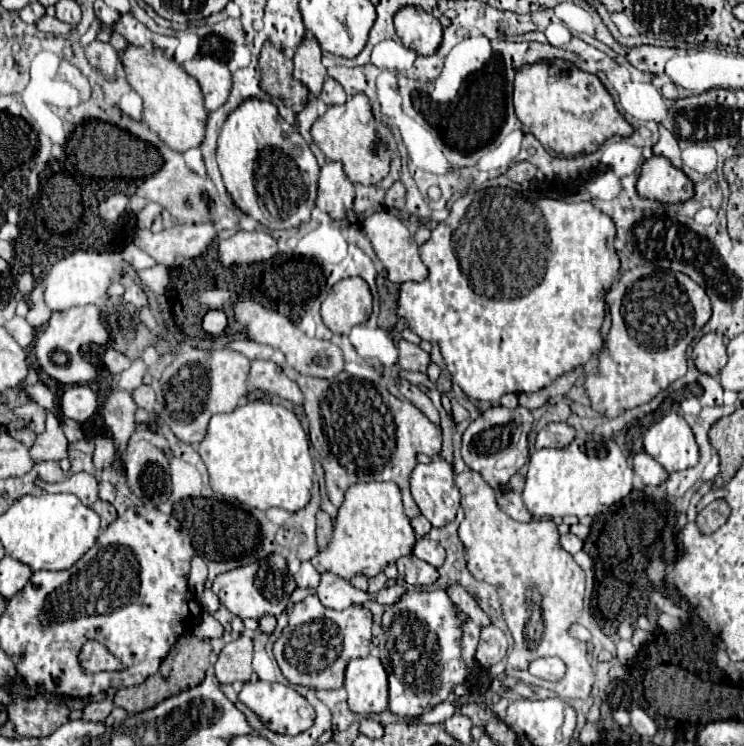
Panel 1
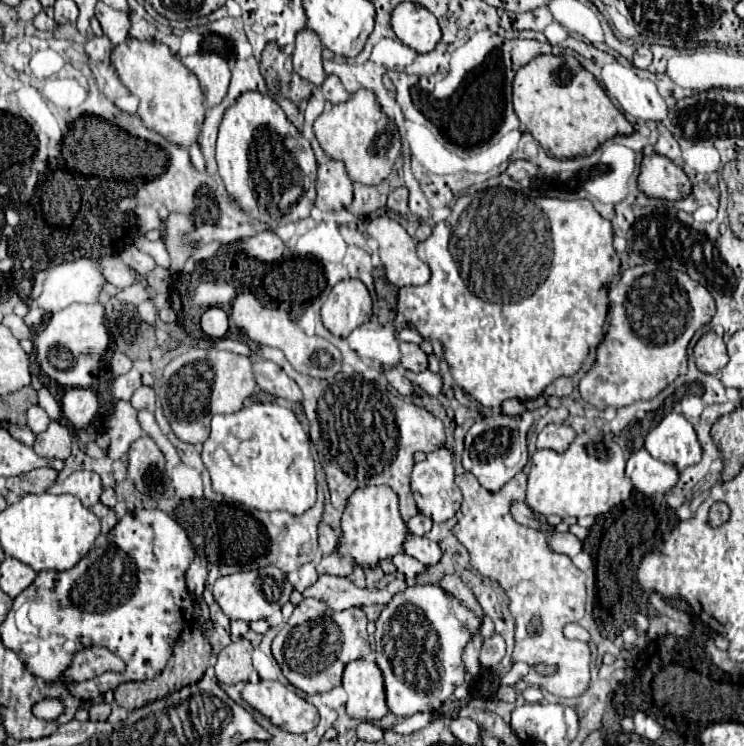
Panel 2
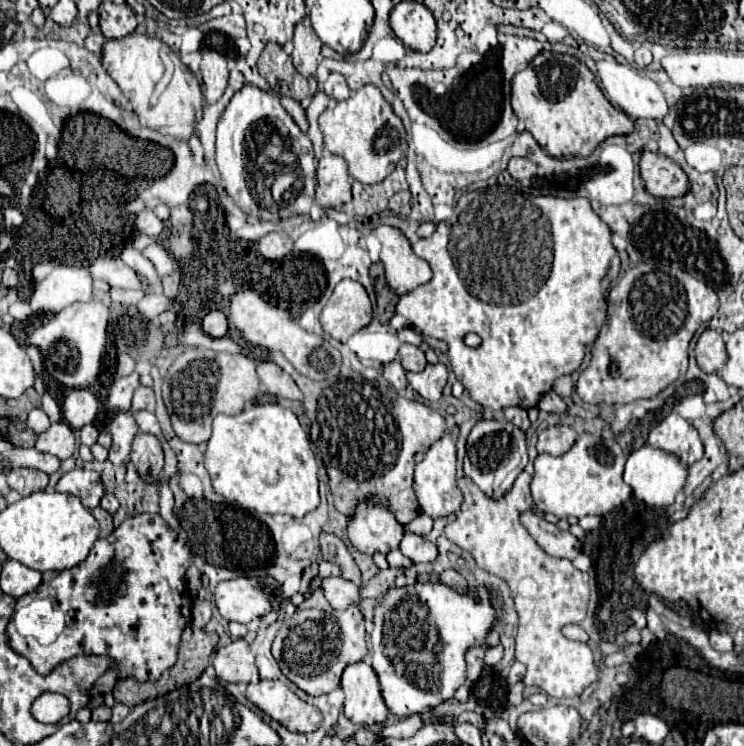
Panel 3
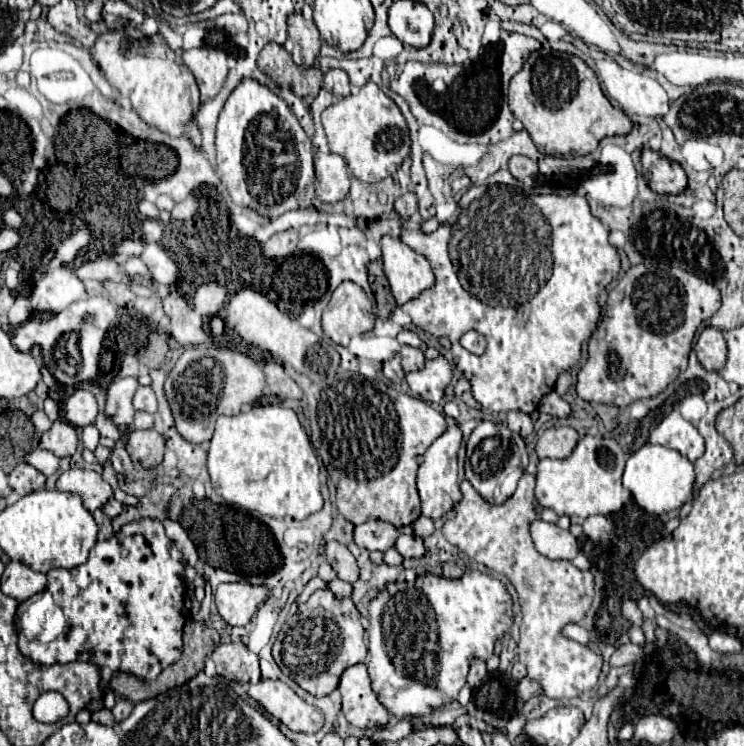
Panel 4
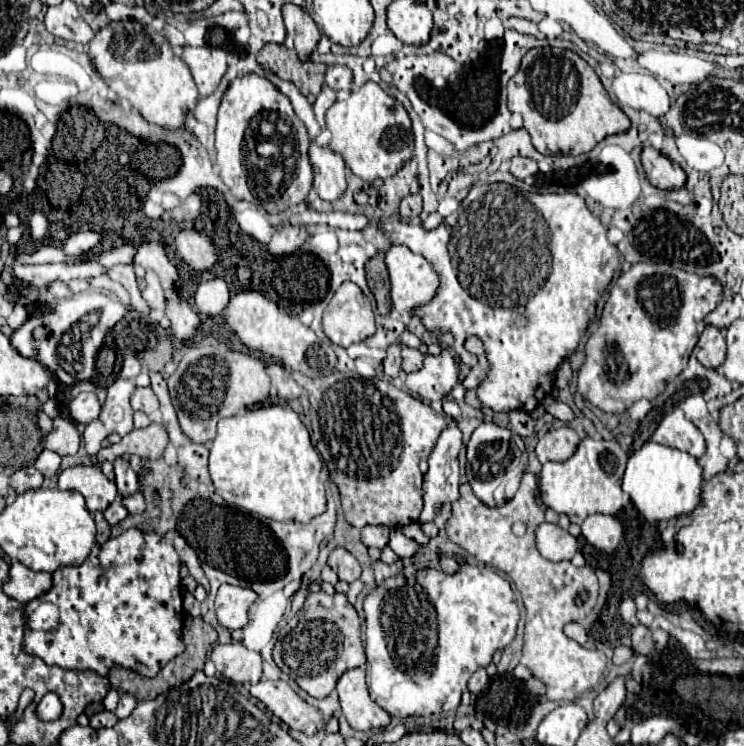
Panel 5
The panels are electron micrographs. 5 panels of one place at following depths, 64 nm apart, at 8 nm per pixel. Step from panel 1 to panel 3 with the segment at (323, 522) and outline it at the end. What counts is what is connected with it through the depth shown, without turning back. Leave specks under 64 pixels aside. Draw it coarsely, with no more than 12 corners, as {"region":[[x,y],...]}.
{"region":[[320,534],[324,560],[342,568],[342,578],[362,584],[352,554],[338,536]]}

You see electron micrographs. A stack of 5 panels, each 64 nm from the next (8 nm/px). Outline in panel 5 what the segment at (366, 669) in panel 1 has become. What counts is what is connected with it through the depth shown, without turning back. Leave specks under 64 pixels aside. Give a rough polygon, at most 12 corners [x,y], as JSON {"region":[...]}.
{"region":[[346,670],[336,686],[354,730],[380,730],[390,714],[368,694],[366,670]]}

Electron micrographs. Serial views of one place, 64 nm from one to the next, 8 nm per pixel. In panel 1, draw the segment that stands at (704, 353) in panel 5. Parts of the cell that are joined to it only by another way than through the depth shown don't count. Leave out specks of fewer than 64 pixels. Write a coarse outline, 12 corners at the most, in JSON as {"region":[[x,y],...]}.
{"region":[[704,334],[692,350],[700,372],[716,376],[728,360],[722,338]]}

